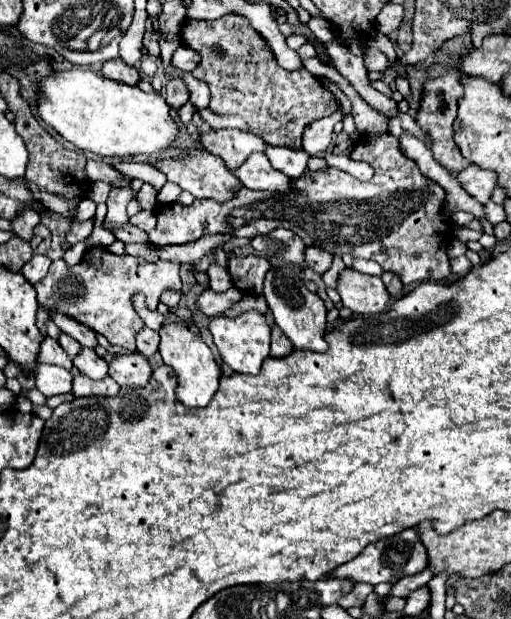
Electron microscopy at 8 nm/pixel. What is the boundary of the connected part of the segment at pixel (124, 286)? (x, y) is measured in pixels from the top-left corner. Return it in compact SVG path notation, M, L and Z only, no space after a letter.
M106 247L86 249L84 257L76 265L68 265L64 259L52 263L48 275L34 285L38 293L38 305L48 313L64 313L96 333L104 335L112 345L126 351L136 351L134 337L144 329L144 321L134 309L132 297L136 293L146 295L146 307L156 309L164 289L182 289L178 275L178 265L170 261L150 263L142 257L132 255L114 255Z

